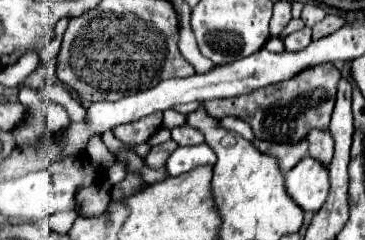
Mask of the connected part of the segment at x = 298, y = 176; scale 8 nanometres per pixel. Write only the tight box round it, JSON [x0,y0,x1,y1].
[286,156,330,210]

